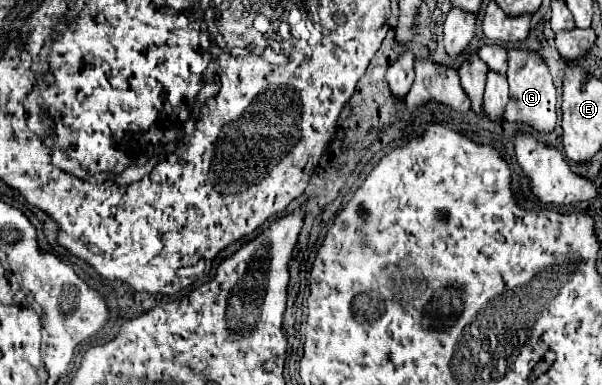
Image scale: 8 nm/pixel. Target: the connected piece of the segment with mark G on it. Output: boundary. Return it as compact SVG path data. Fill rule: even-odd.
M511 48L507 60L507 80L509 80L509 104L505 106L505 120L509 122L523 122L539 132L551 132L557 122L555 114L555 84L551 72L541 58L539 52Z

